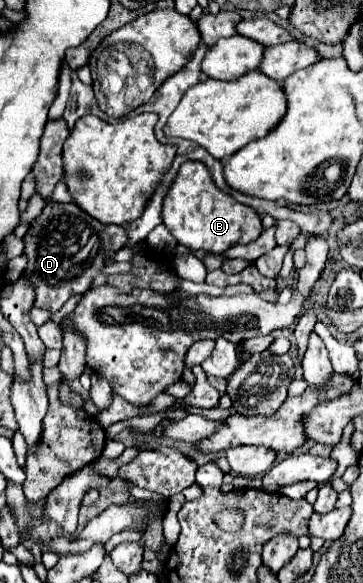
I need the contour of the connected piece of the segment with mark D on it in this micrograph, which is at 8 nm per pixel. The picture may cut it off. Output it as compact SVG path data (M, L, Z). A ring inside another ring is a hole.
M52 202L46 204L44 212L32 222L32 228L24 236L24 242L24 254L28 258L28 268L24 274L36 284L34 306L58 312L70 296L84 294L90 288L92 278L100 274L104 260L126 244L126 234L122 226L104 226L72 202Z

